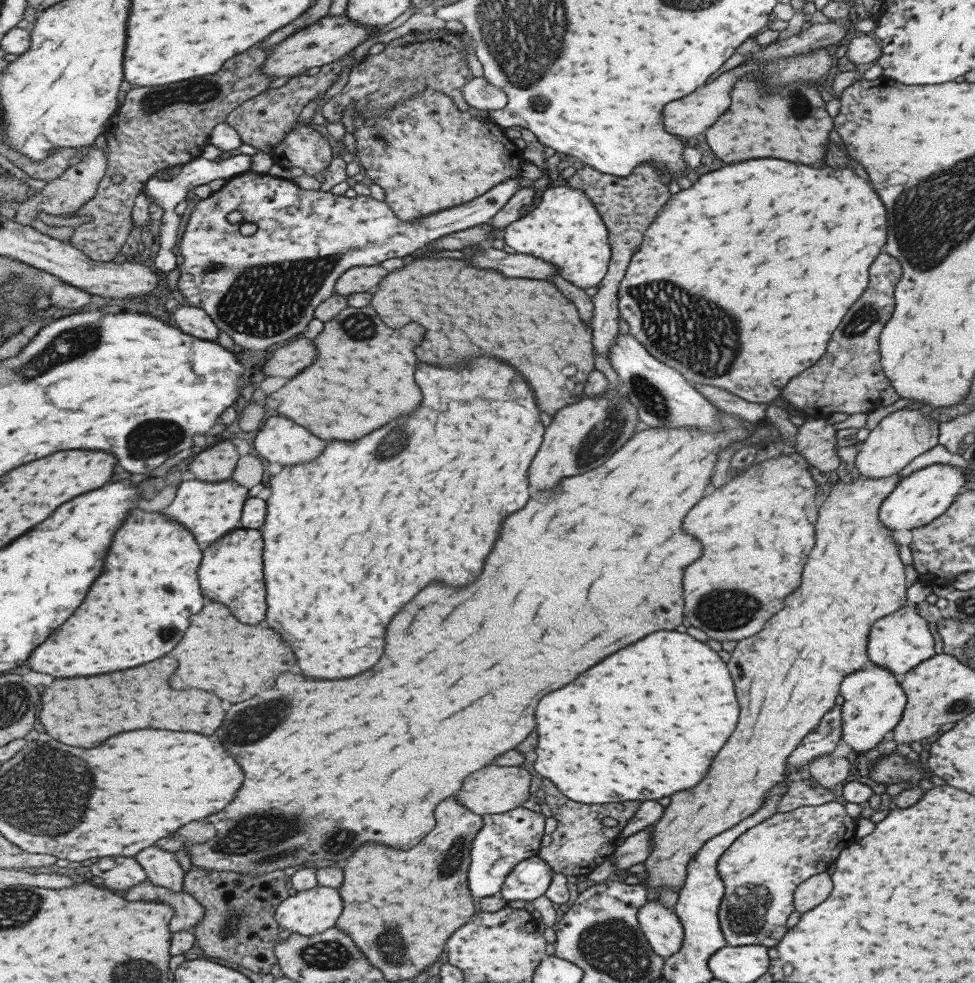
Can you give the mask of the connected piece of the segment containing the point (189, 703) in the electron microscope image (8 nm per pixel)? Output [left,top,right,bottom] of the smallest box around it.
[39,656,227,748]

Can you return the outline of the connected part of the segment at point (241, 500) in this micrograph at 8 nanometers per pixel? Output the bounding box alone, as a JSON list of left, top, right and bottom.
[165,478,249,544]

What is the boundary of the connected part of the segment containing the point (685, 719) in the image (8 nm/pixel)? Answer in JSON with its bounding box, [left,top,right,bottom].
[533,632,737,804]

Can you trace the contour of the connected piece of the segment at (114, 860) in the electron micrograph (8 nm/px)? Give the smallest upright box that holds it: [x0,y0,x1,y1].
[95,857,148,894]

